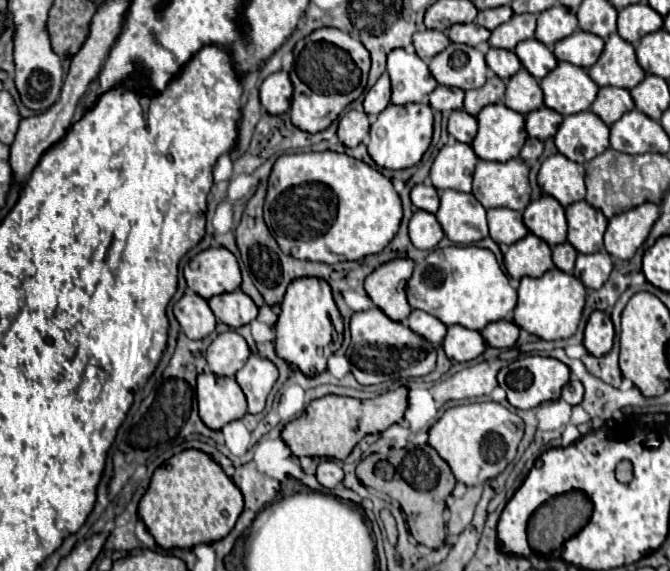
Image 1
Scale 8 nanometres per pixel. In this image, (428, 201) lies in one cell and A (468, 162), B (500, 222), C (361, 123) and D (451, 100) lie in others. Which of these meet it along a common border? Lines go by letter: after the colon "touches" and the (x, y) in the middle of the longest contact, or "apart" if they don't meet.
A: touches (433, 185)
B: apart
C: apart
D: apart

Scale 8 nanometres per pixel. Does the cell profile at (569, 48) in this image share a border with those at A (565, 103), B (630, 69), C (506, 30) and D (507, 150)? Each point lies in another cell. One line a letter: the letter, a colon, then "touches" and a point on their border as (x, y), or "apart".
A: touches (573, 63)
B: touches (599, 56)
C: apart
D: apart

